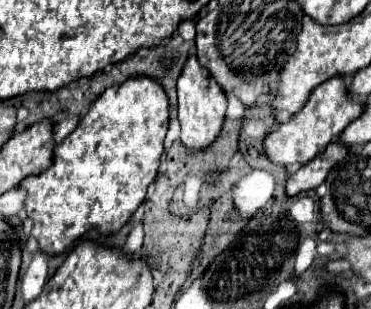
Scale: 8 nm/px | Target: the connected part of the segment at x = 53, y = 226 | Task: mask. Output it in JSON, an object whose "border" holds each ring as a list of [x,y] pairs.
{"border":[[[145,75],[129,77],[121,85],[109,87],[91,105],[89,113],[79,121],[77,129],[55,147],[55,161],[39,175],[31,175],[21,181],[27,189],[25,213],[33,219],[31,237],[39,241],[39,247],[47,255],[63,253],[73,241],[85,235],[91,227],[97,227],[103,235],[119,231],[137,211],[139,203],[147,195],[147,187],[155,181],[161,155],[165,151],[165,135],[169,129],[169,99],[159,79]]]}

